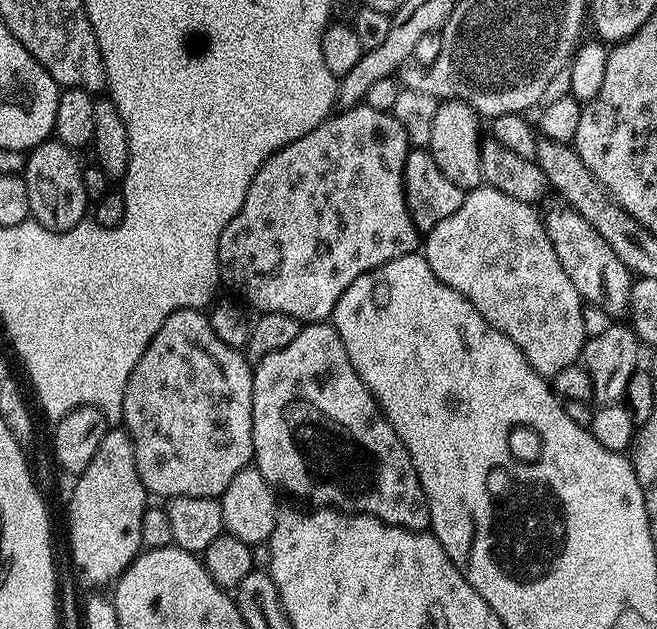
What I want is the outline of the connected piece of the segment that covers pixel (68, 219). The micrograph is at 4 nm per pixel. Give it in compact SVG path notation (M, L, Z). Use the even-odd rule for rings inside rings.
M49 138L31 149L24 162L22 175L26 182L26 194L30 194L31 219L51 232L65 232L78 226L85 219L84 211L90 208L84 185L84 168L76 156L79 155L61 140Z

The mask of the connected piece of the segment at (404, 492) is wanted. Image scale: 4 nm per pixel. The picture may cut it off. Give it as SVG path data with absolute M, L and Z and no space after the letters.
M331 323L304 324L298 338L290 342L290 346L282 346L282 350L274 350L259 360L252 370L252 459L254 466L271 484L273 489L285 492L296 500L305 500L305 505L316 508L335 508L342 512L360 512L364 516L376 516L382 522L405 528L411 532L425 531L430 525L430 506L426 494L422 490L422 482L414 470L414 462L406 450L406 446L398 438L398 434L390 426L390 422L382 414L378 402L370 394L368 387L358 378L354 366L350 366L350 354L346 354L346 346L342 346L342 338L336 333Z

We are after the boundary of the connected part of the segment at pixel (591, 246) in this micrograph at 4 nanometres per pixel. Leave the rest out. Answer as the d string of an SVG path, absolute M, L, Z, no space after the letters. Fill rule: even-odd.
M559 206L543 213L544 229L550 238L550 246L554 246L554 254L558 254L558 262L562 262L562 270L574 282L574 290L578 290L580 299L585 305L597 308L600 312L612 316L608 318L624 318L629 315L628 303L632 289L633 275L622 262L618 262L618 254L610 250L606 238L598 234L573 208Z

